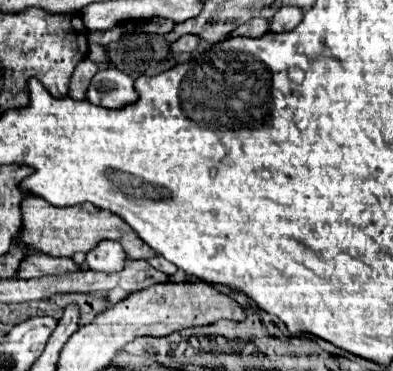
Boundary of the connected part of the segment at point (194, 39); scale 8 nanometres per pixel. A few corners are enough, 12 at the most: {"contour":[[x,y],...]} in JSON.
{"contour":[[185,34],[171,46],[175,54],[193,52],[201,42],[195,34]]}

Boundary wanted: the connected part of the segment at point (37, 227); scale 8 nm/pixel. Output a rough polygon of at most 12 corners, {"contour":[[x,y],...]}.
{"contour":[[21,202],[13,242],[49,256],[89,252],[105,238],[133,260],[155,252],[119,216],[89,202]]}

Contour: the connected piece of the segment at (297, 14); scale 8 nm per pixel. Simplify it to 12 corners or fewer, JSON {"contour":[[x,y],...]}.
{"contour":[[281,8],[271,32],[289,32],[301,22],[301,8]]}

